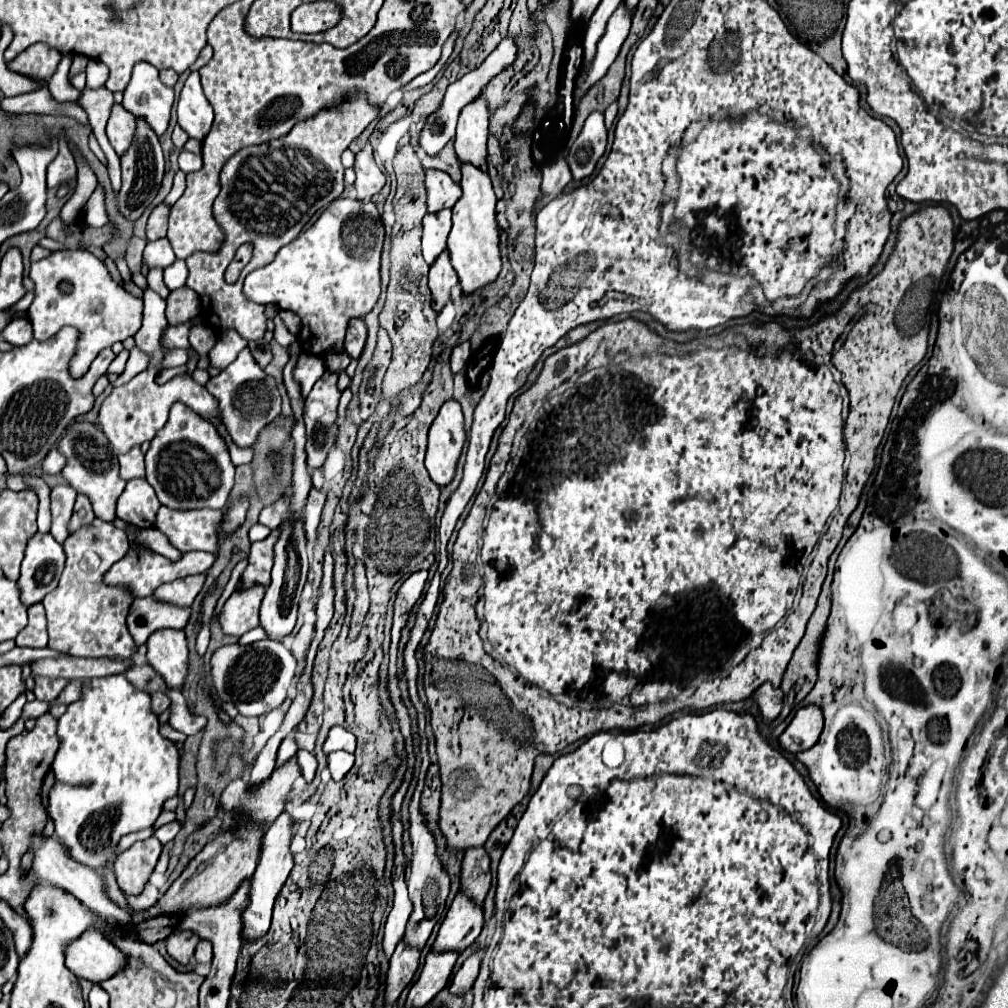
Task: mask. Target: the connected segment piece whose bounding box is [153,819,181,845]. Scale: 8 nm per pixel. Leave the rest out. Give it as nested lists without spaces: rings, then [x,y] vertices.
[[[175,819],[175,821],[171,821],[171,823],[163,825],[163,827],[159,827],[159,829],[153,833],[153,837],[157,837],[157,839],[161,841],[161,845],[167,845],[169,841],[175,839],[175,835],[179,833],[179,829],[181,829],[181,823]]]

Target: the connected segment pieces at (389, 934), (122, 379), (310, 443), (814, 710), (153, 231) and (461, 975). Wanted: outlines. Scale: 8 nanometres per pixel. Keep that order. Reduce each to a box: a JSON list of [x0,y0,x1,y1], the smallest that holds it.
[[383,821,413,959],[112,347,149,387],[303,371,339,469],[779,707,823,753],[147,203,171,241],[449,951,483,995]]

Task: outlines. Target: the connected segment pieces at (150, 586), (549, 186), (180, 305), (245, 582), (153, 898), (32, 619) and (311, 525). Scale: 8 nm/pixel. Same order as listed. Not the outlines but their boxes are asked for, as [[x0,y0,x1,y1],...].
[[105,545,215,597],[533,157,571,217],[167,287,199,325],[241,531,277,587],[127,881,159,911],[17,603,47,647],[305,487,325,545]]

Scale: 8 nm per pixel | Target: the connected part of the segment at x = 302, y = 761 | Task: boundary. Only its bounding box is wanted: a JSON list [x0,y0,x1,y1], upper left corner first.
[299,751,317,781]

